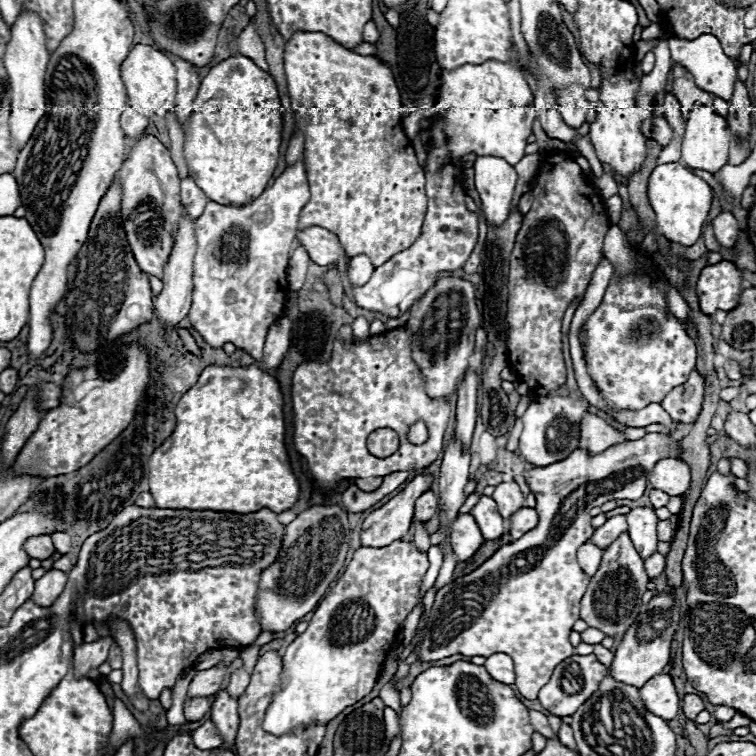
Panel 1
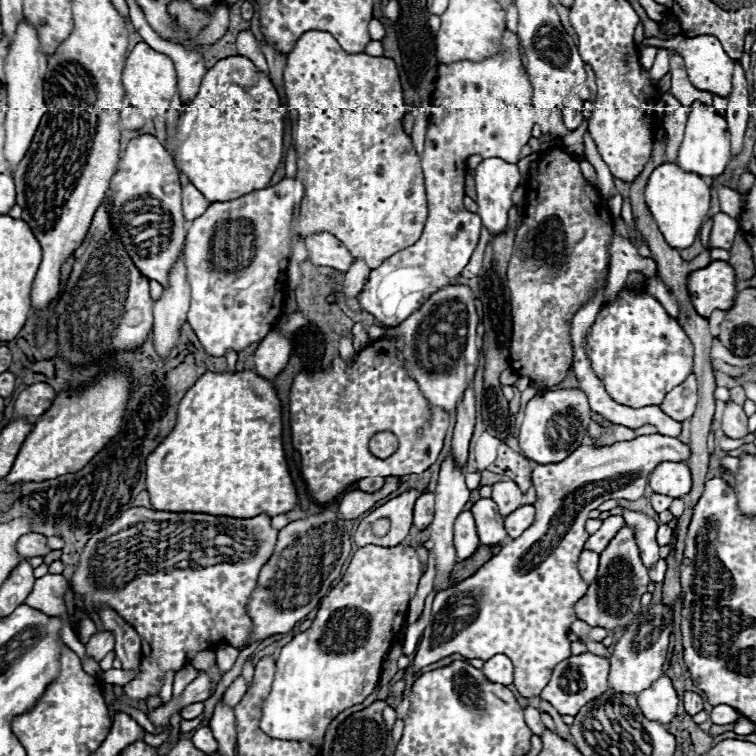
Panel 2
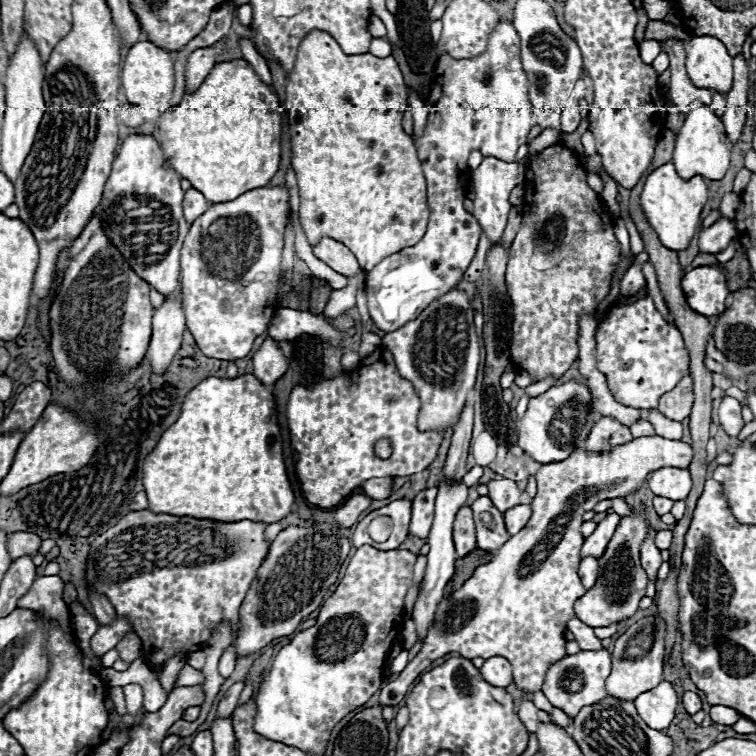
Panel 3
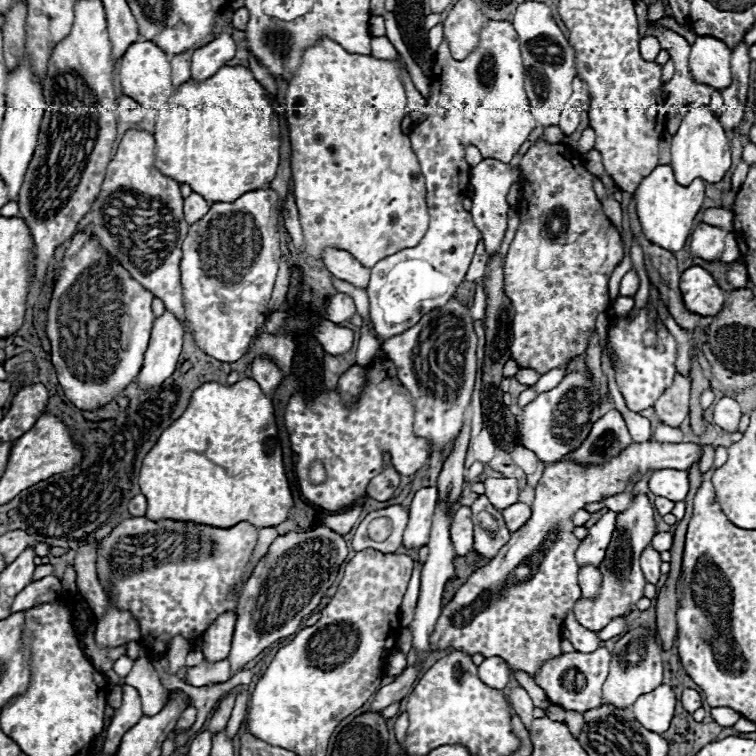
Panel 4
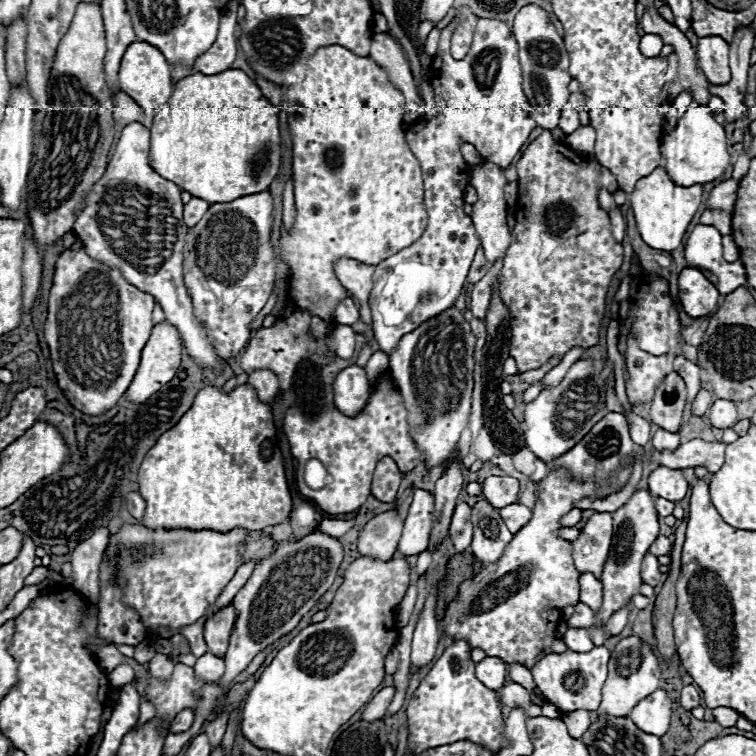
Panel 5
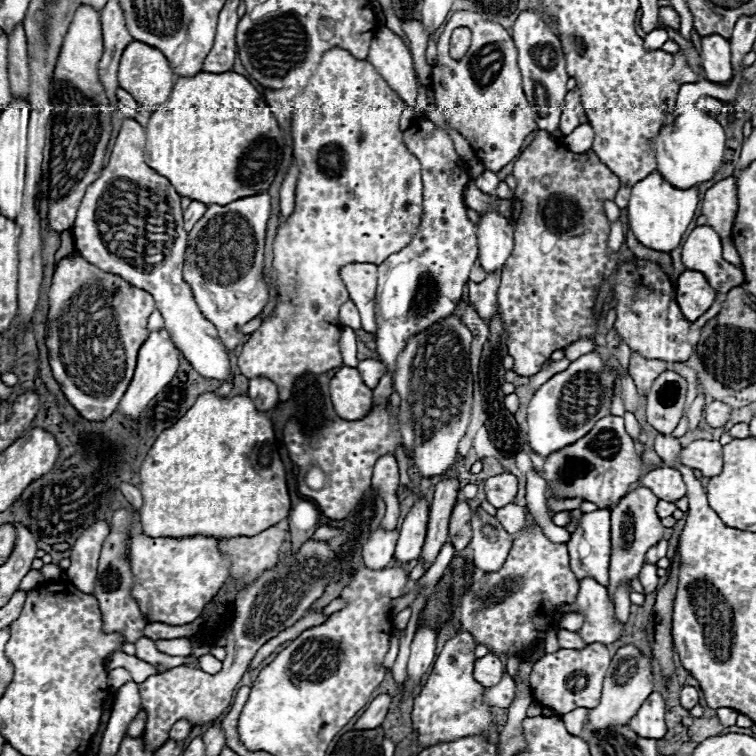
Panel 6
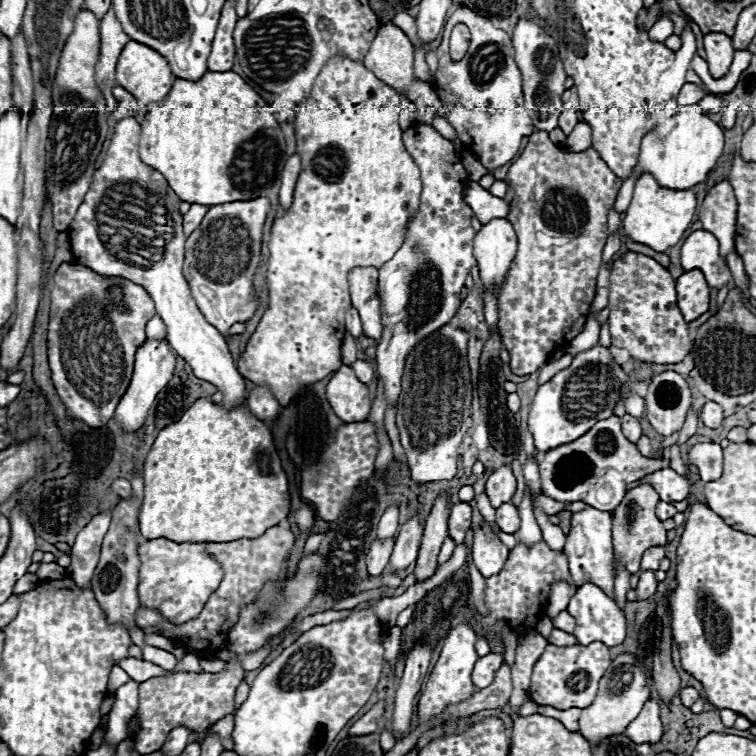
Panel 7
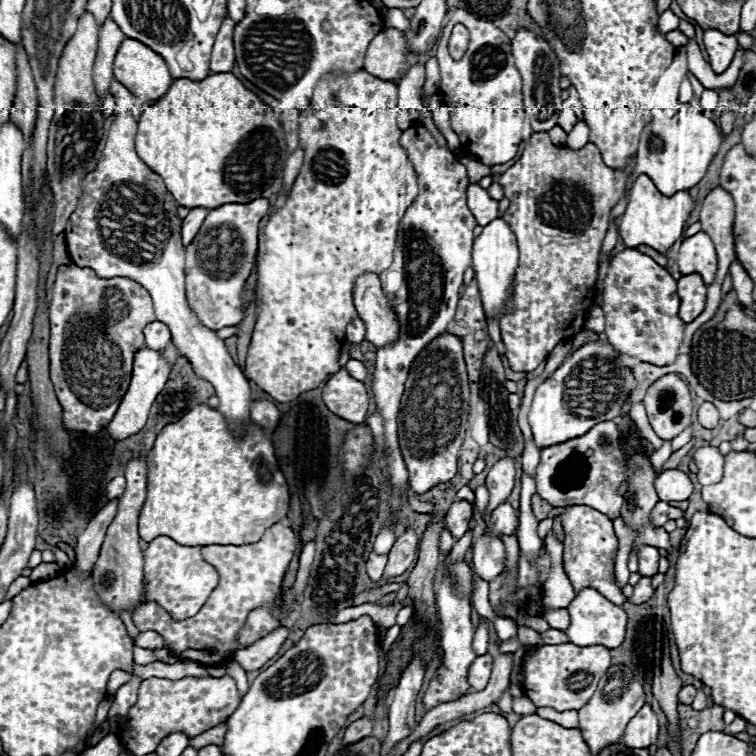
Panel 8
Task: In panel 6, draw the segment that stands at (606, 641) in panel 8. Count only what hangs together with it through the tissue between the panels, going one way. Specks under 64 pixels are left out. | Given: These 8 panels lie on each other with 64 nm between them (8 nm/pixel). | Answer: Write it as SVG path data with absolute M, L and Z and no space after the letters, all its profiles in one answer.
M580 580L580 592L570 606L574 612L582 610L586 614L586 622L580 628L586 644L612 644L622 636L622 624L614 620L614 608L608 600L606 588L596 580Z

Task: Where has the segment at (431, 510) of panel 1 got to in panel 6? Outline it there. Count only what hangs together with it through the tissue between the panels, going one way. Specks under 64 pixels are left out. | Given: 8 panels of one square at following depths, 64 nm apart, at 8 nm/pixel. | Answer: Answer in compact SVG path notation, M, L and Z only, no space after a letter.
M416 496L414 506L410 508L408 516L400 526L400 538L394 554L398 564L406 564L410 560L420 558L420 552L426 540L428 518L430 518L430 504L422 496Z

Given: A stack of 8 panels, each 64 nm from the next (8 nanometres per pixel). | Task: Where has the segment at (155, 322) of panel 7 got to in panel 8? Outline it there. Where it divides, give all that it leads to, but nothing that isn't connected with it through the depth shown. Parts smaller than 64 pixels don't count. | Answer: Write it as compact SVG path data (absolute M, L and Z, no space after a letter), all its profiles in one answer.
M158 320L150 322L144 328L144 336L146 336L146 346L154 348L154 350L162 350L170 342L170 330L162 322L158 322Z

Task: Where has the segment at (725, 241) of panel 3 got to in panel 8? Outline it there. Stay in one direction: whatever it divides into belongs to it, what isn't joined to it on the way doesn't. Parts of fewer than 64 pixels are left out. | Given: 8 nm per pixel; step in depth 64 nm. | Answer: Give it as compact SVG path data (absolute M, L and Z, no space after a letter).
M698 232L682 242L678 252L678 268L682 274L698 272L706 284L714 282L718 260L714 242L706 232Z

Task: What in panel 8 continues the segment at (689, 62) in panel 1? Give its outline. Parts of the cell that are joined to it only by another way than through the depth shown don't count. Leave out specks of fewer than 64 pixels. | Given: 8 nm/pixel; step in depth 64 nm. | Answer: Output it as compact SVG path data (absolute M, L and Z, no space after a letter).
M718 30L704 32L704 46L706 46L706 52L710 56L710 66L716 74L722 74L730 66L734 52L738 50L736 36L726 36Z

